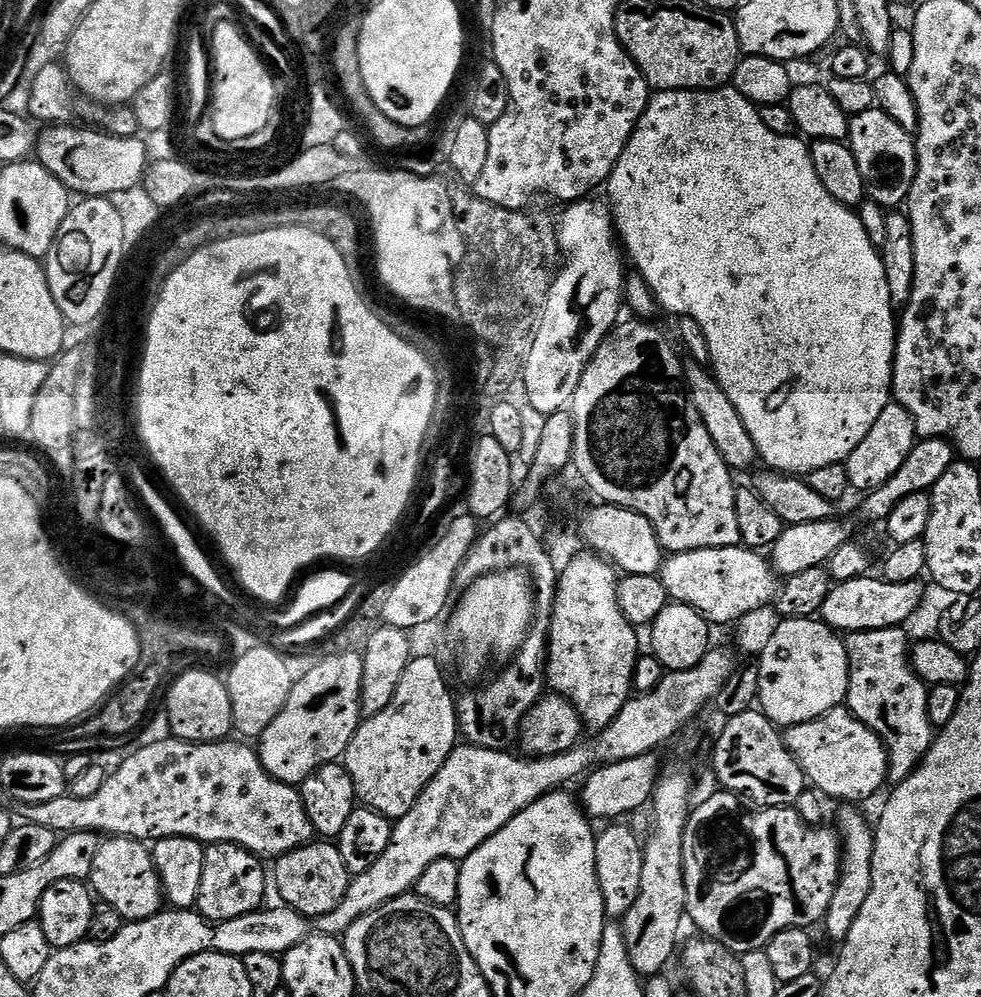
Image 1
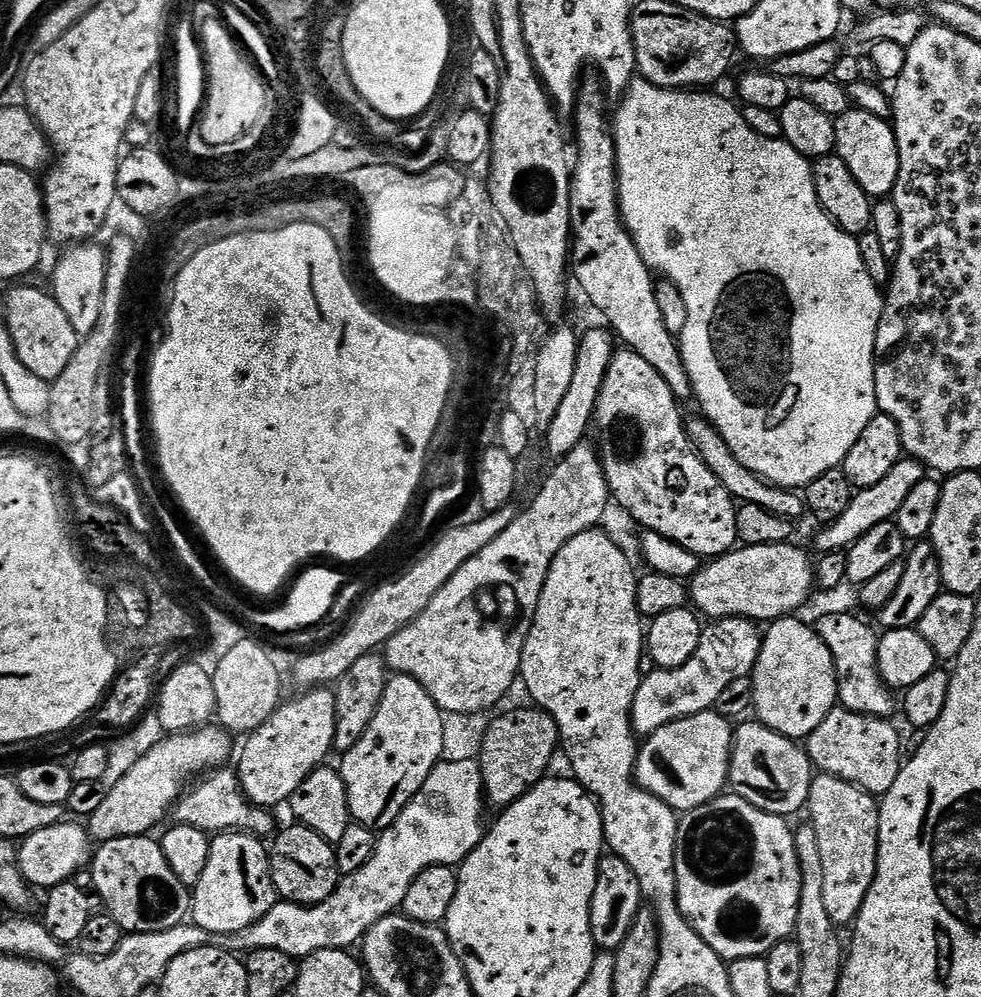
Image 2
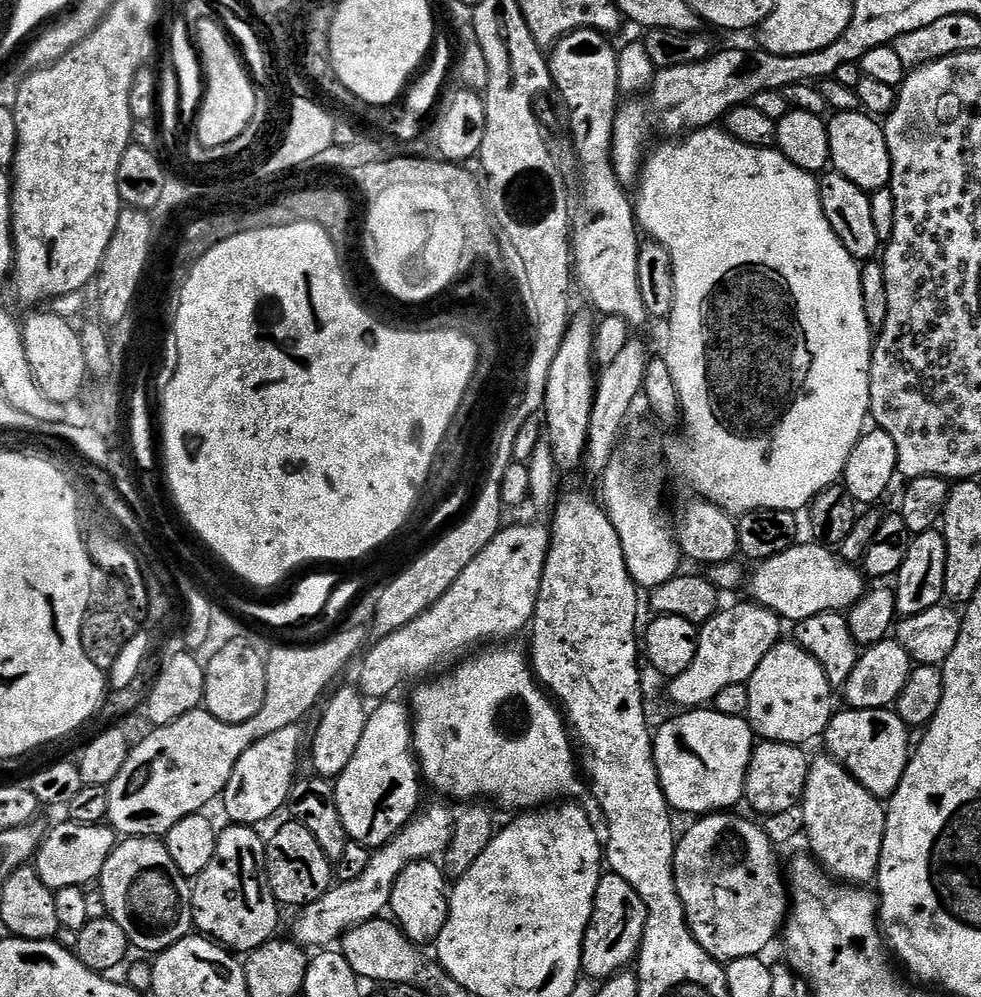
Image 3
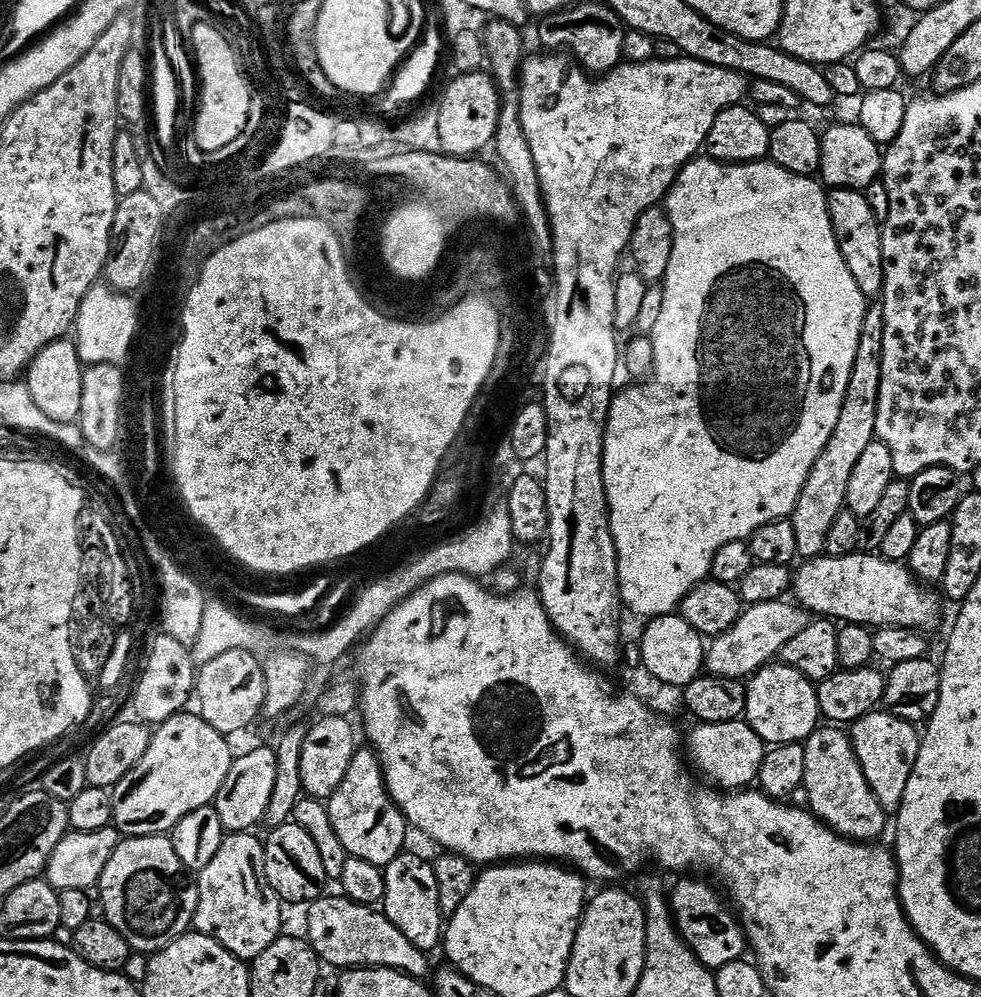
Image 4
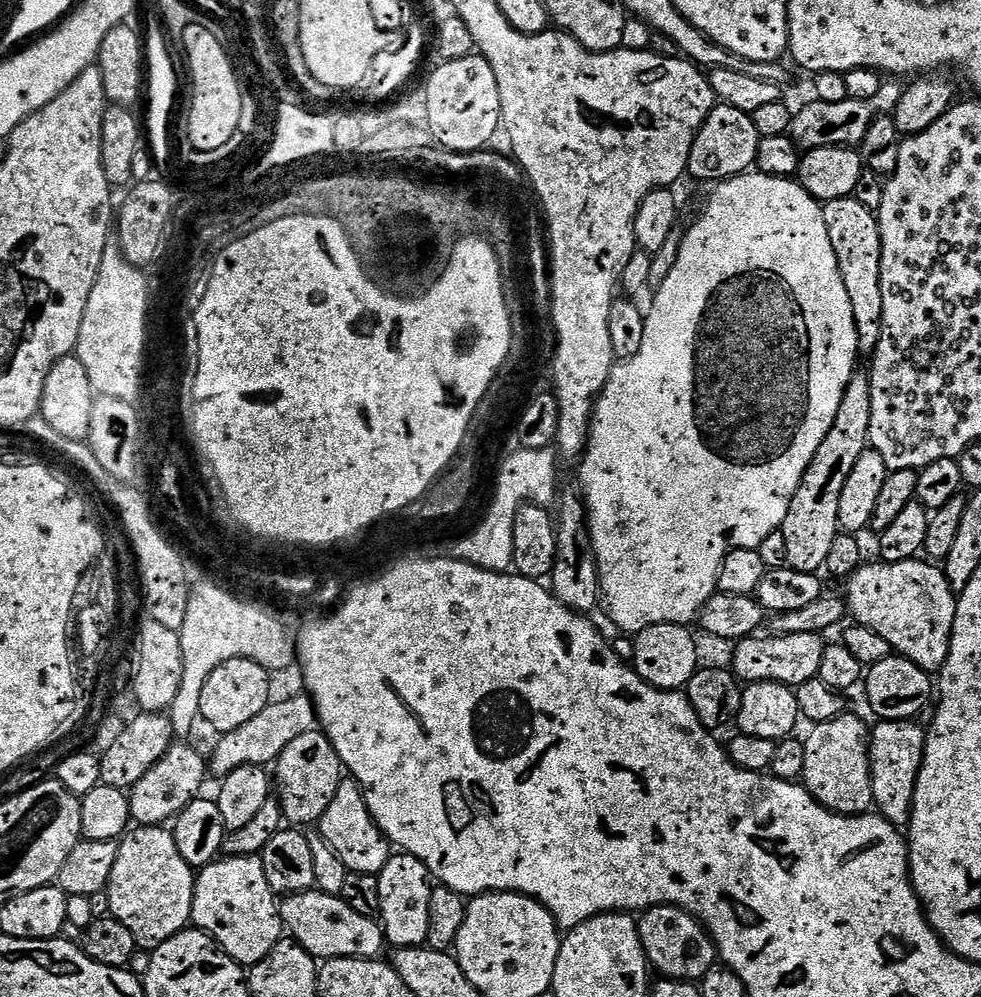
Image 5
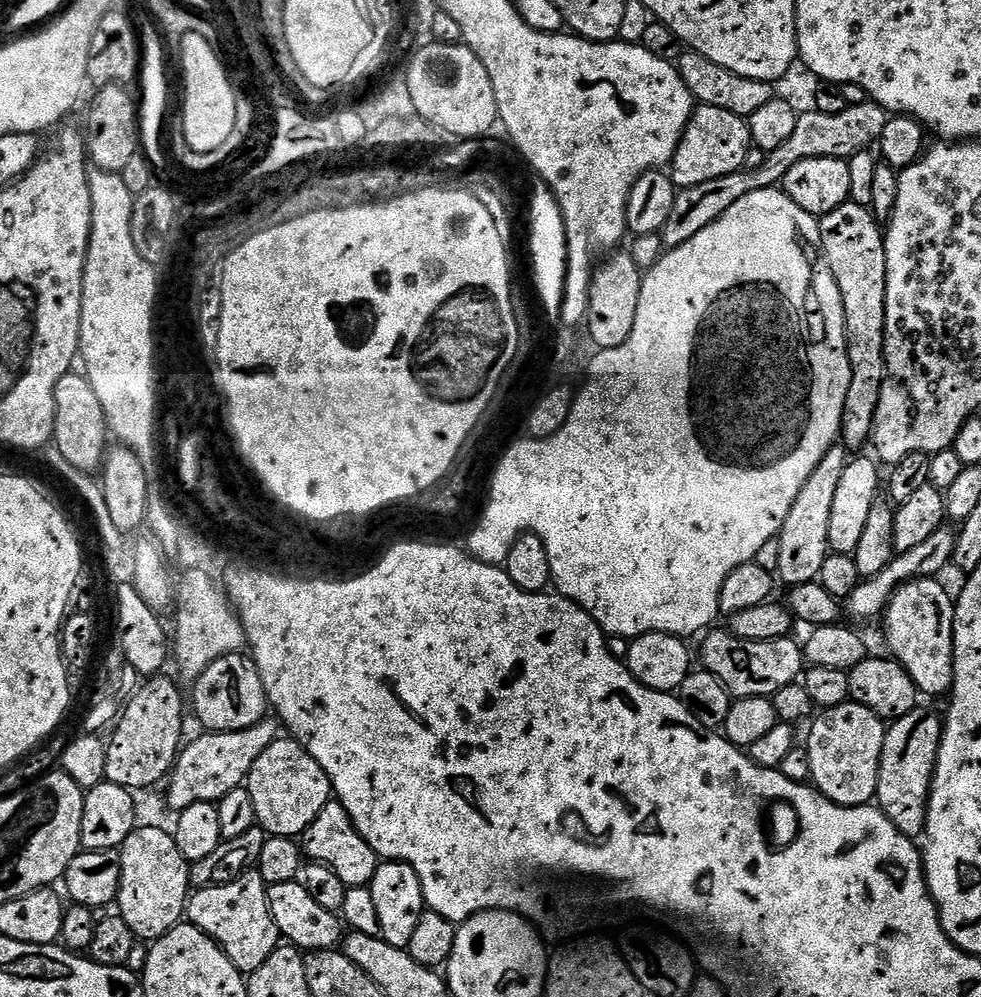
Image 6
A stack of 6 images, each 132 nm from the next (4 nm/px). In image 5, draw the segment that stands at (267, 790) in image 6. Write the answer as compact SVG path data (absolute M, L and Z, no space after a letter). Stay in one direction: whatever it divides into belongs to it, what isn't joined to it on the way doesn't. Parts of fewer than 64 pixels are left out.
M320 730L294 738L294 742L290 742L290 746L286 746L286 750L282 750L282 754L276 759L274 771L274 792L279 799L280 809L284 812L285 821L292 826L315 825L322 818L322 814L326 814L326 806L330 806L342 779L342 765L338 754L330 738Z

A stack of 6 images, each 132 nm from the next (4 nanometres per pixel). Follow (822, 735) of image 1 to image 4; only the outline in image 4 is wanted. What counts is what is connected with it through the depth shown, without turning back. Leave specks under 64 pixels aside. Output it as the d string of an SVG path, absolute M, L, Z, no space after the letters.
M877 710L866 714L851 725L852 745L858 754L858 762L862 766L862 774L866 774L866 782L885 813L895 814L902 806L902 798L906 794L906 782L910 782L910 774L914 770L914 762L918 762L921 733L916 732L917 725L911 720L903 720L887 710Z

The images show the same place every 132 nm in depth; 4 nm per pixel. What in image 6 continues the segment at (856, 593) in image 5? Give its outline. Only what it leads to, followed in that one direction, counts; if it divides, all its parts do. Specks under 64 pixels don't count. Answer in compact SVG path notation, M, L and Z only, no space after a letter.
M925 578L923 580L911 580L908 584L902 584L900 589L892 596L888 603L888 610L882 617L884 632L888 635L888 648L891 655L908 669L910 678L914 678L917 689L928 696L947 697L952 691L954 682L954 618L956 617L956 606L953 593L948 593L940 585L941 581L936 578Z

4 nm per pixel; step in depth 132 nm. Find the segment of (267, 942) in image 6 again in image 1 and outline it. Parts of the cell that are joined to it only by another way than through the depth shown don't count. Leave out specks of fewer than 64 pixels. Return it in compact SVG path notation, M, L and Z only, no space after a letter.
M237 844L207 845L204 849L202 886L198 890L195 911L209 922L242 918L257 911L265 903L264 891L270 888L270 880L264 877L263 866L261 857Z

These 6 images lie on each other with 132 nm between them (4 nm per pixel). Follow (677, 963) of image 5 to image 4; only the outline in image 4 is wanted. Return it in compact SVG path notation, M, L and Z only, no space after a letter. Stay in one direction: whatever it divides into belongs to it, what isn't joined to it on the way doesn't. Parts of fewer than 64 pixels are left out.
M680 878L676 889L670 892L672 918L680 937L688 943L688 949L710 969L726 966L726 962L741 959L749 951L748 938L744 934L744 925L740 917L724 900L707 884L704 878Z

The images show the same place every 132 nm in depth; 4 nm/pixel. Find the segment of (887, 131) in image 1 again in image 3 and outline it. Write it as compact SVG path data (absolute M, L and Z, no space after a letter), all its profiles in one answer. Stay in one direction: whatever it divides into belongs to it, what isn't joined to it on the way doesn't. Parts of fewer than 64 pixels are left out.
M863 110L837 112L828 120L831 167L869 194L892 183L892 163L881 121Z

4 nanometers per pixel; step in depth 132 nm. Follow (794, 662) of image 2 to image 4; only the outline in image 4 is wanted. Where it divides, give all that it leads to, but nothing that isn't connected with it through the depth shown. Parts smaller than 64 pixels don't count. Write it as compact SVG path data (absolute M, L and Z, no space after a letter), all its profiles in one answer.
M773 662L747 681L746 717L749 726L764 739L765 745L798 744L808 739L821 723L816 684L789 664Z

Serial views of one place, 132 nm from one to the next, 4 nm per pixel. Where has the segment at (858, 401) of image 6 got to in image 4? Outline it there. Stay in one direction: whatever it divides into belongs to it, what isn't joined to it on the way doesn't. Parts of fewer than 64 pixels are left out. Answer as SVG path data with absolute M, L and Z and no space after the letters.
M834 188L828 192L828 213L834 226L836 241L840 243L842 258L846 258L846 266L850 274L854 274L854 282L858 282L858 290L862 290L865 298L876 298L884 290L884 259L882 258L882 221L870 210L870 202L863 191L855 188Z

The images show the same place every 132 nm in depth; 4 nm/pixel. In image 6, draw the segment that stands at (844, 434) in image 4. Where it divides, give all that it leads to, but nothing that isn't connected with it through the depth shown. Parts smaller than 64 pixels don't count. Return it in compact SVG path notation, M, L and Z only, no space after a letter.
M834 446L818 462L814 474L806 478L806 486L798 490L798 498L794 498L794 506L790 506L790 514L786 514L786 522L780 527L780 545L776 572L788 583L811 584L822 570L822 562L830 554L828 539L830 538L830 509L834 507L834 493L838 491L838 482L842 482L842 474L850 459L847 447Z

